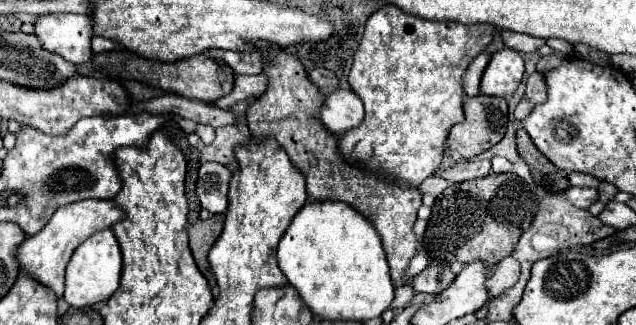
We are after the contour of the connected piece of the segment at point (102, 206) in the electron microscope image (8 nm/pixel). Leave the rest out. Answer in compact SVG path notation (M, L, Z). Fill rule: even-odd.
M88 199L88 201L80 201L80 203L72 203L68 207L62 207L60 211L56 211L56 215L52 215L52 219L46 223L44 231L40 231L36 237L28 237L18 247L16 259L20 265L20 273L24 273L26 277L32 277L40 285L52 289L56 293L56 297L60 299L64 293L64 269L66 269L74 249L82 241L86 241L90 235L94 235L96 231L102 231L104 227L114 225L122 217L124 217L122 209L116 207L112 201Z

